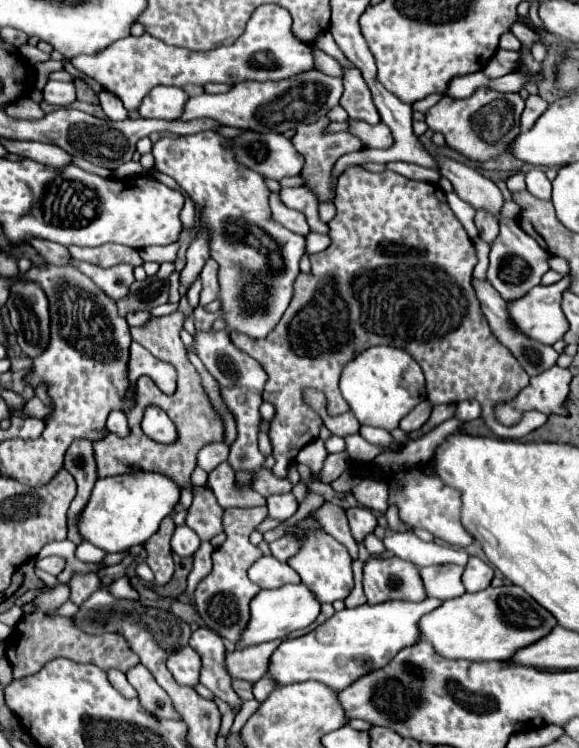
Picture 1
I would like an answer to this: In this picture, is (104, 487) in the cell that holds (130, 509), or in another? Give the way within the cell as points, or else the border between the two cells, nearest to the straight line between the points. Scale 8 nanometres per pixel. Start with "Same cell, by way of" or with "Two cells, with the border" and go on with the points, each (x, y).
Same cell, by way of (119, 496)

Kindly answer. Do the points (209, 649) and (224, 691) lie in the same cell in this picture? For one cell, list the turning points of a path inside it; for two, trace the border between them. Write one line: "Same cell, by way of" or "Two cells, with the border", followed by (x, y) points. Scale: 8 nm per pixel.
Same cell, by way of (217, 670)

